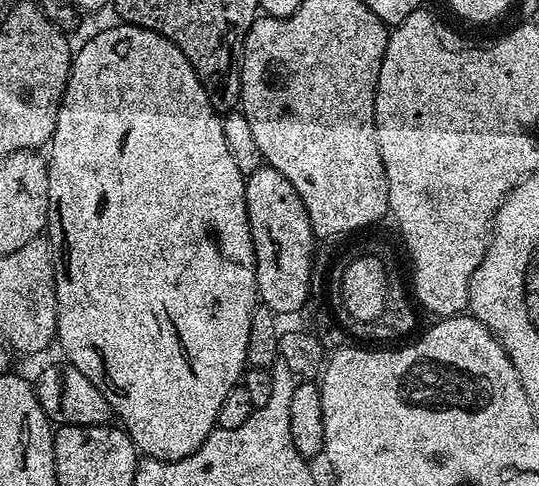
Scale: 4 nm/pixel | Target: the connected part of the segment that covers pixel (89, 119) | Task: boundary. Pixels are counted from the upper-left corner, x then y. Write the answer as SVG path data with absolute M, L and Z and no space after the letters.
M117 23L111 29L106 29L103 33L95 35L91 41L86 41L82 45L82 50L73 54L70 62L70 78L66 84L66 90L62 96L62 102L58 108L58 118L56 119L56 131L52 135L48 146L48 219L46 220L45 236L50 243L52 259L55 263L62 261L62 237L66 240L66 265L59 264L54 270L56 279L56 303L58 304L58 331L56 334L57 344L62 344L62 349L66 352L65 360L80 371L80 375L88 375L96 391L108 399L111 414L120 420L121 428L125 429L126 434L132 439L132 443L137 447L139 454L143 458L151 457L157 461L179 461L188 455L192 455L208 439L208 435L218 424L220 415L220 403L243 380L244 374L248 368L246 364L246 352L248 351L248 327L254 314L255 305L259 304L258 284L256 283L256 267L254 265L254 244L250 238L250 224L248 223L248 211L246 210L246 177L236 167L232 160L232 155L228 151L228 143L224 143L224 127L222 126L222 117L212 107L192 63L181 53L168 39L164 39L159 33L153 33L151 29L141 29L138 25L128 25Z

